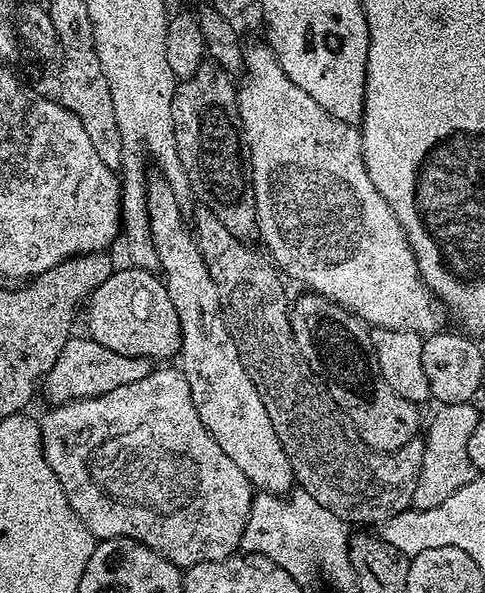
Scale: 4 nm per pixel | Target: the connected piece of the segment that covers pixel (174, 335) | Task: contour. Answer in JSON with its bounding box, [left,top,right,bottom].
[85,268,183,363]

